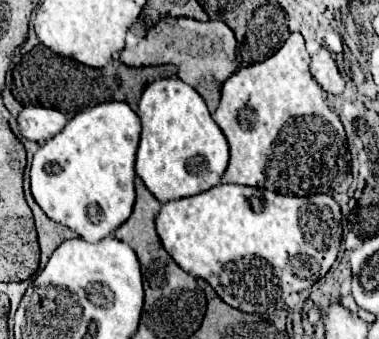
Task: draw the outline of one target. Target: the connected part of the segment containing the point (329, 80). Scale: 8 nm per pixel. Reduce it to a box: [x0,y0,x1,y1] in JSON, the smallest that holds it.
[311,48,345,94]

